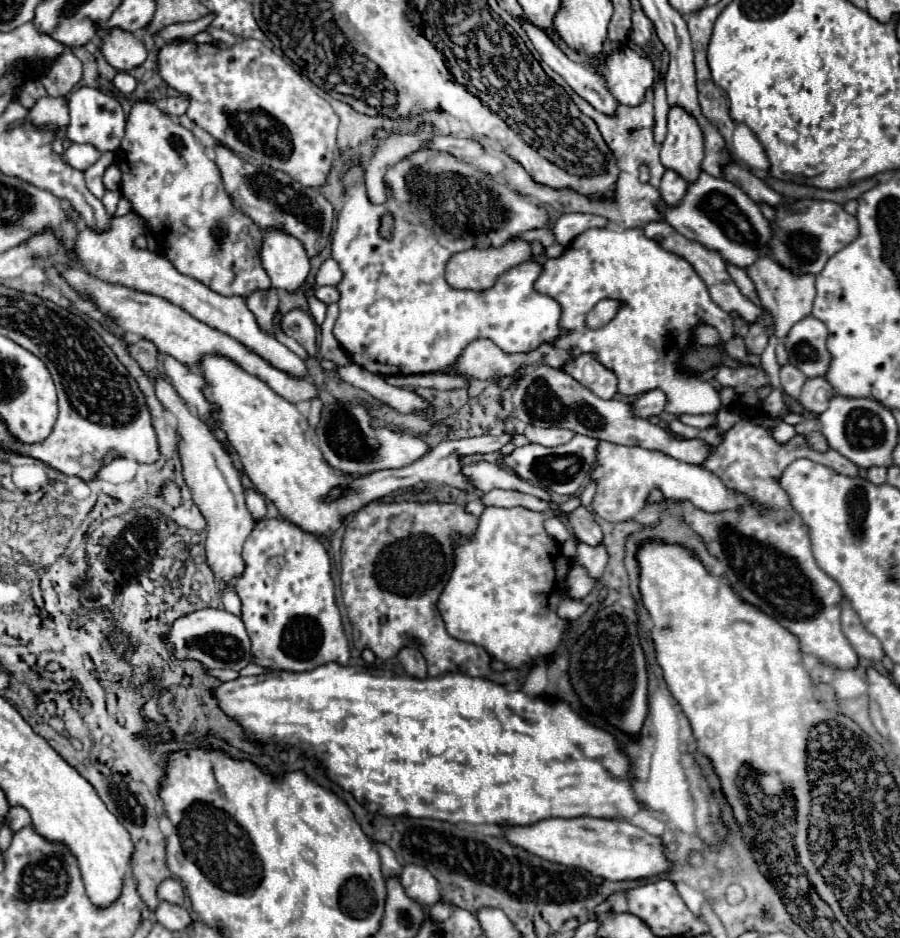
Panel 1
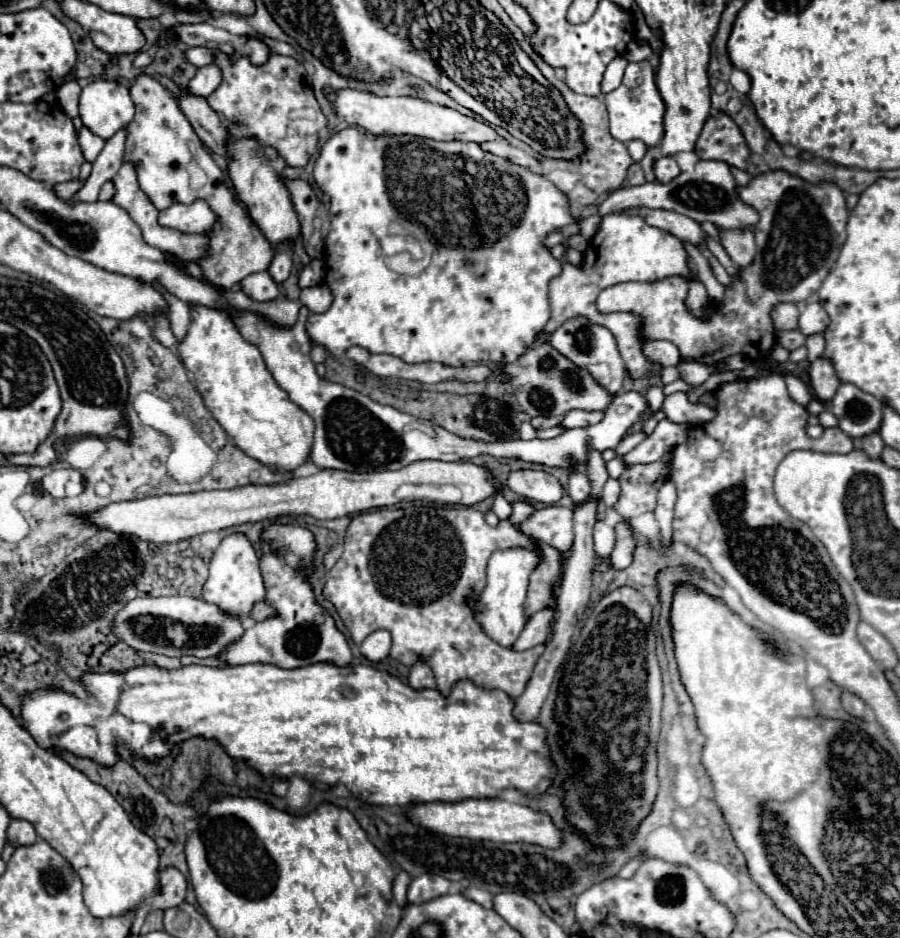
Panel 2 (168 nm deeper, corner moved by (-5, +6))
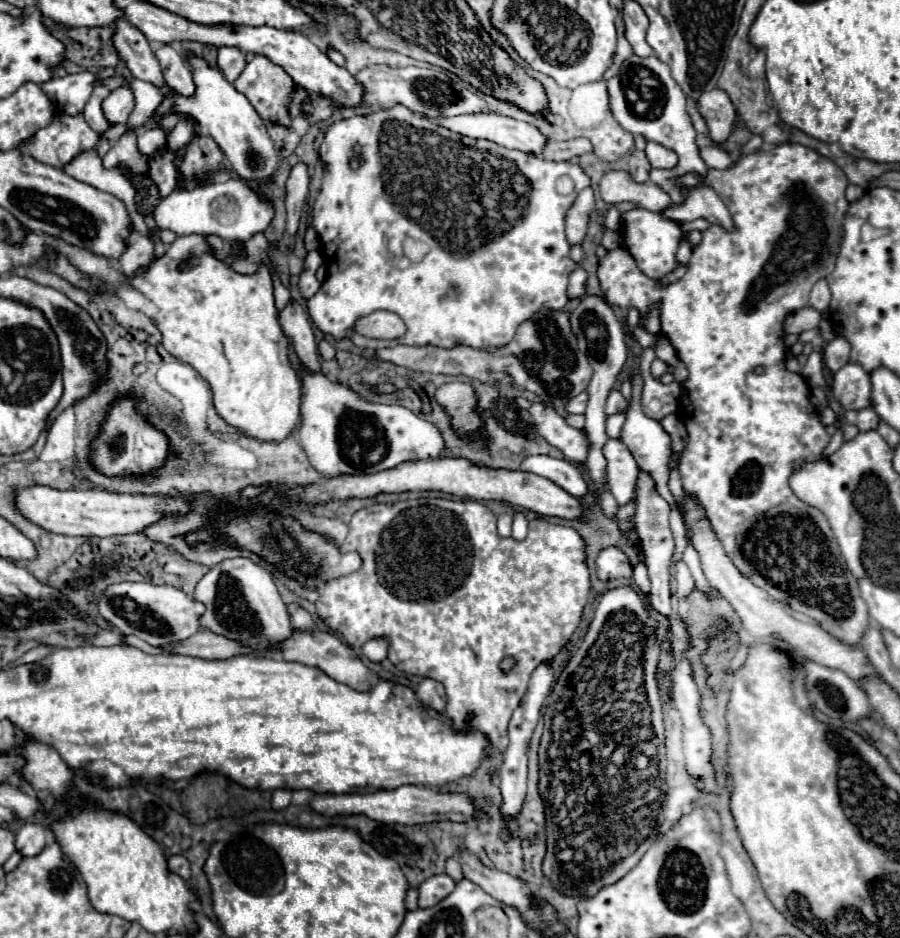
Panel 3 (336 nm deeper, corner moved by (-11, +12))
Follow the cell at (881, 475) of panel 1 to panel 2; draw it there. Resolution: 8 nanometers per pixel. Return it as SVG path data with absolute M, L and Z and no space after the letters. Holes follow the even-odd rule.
M870 434L866 438L862 438L862 446L864 446L864 452L872 458L872 460L880 460L882 456L882 450L884 450L884 442L878 434Z

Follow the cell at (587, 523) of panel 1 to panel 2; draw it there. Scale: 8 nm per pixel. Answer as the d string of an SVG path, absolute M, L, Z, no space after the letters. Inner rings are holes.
M570 474L568 496L572 498L574 506L582 506L582 502L590 500L590 482L584 474Z

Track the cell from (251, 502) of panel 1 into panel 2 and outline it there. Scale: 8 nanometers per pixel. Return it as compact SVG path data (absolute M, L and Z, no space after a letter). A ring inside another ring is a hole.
M154 284L154 288L160 290L162 296L168 300L170 314L172 314L172 332L182 342L182 338L186 338L186 326L190 326L190 318L194 318L194 314L190 314L190 306L178 298L166 294L158 284Z

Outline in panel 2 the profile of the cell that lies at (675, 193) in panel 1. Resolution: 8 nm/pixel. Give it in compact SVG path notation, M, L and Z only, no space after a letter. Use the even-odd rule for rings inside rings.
M664 156L654 162L654 172L656 172L656 180L666 184L666 182L672 182L682 170L678 168L678 164L672 156Z

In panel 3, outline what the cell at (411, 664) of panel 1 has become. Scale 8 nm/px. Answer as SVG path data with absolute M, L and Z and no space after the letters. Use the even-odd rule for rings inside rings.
M424 678L416 690L418 700L424 704L424 708L432 708L438 712L444 712L446 708L446 694L444 694L444 686L436 680Z

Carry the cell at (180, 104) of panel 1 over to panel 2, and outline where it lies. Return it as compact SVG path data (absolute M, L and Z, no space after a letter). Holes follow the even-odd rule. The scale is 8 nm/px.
M210 64L210 66L204 66L196 72L196 76L188 82L186 86L186 92L188 94L198 94L202 98L208 98L220 84L222 80L222 74L220 74L220 68Z

